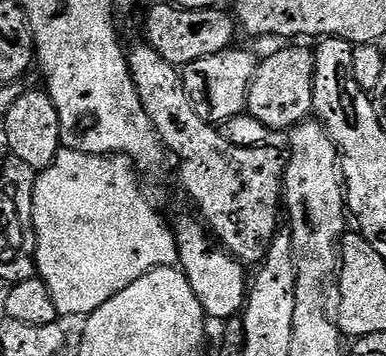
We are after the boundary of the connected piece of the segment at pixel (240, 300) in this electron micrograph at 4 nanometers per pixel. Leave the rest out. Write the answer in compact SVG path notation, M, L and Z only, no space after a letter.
M187 220L183 225L178 225L178 267L189 278L189 286L193 286L193 294L197 294L197 302L201 302L204 313L212 321L226 322L231 317L238 317L243 311L249 291L249 272L234 256L227 255L226 251L211 252L212 241L204 225L196 220Z

